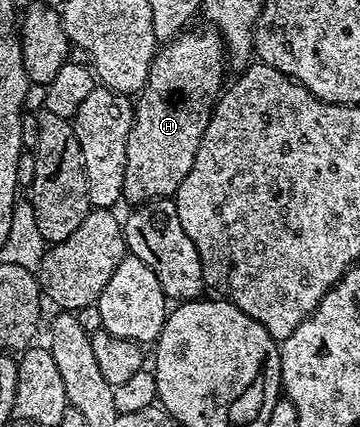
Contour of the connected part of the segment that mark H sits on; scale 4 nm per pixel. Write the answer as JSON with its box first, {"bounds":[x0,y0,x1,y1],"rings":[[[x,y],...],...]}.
{"bounds":[122,30,227,205],"rings":[[[183,30],[169,42],[163,42],[154,52],[148,81],[136,96],[134,120],[128,133],[128,157],[124,161],[122,186],[122,199],[130,202],[130,205],[177,196],[184,177],[188,177],[188,169],[192,169],[192,161],[196,161],[196,149],[200,149],[200,141],[204,137],[204,129],[208,129],[214,104],[224,90],[222,78],[226,75],[226,67],[222,64],[222,55],[225,56],[227,50],[223,36],[190,30]]]}

